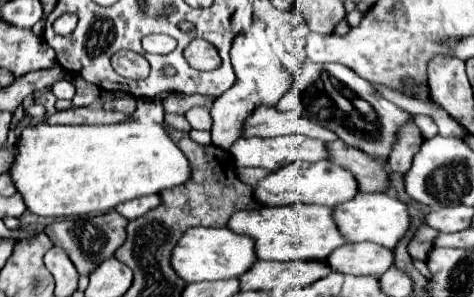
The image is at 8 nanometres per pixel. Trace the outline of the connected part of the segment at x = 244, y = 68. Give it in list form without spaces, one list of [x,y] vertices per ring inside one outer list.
[[[238,35],[232,43],[230,49],[230,59],[232,59],[232,67],[236,73],[236,83],[232,89],[228,89],[224,95],[220,95],[216,99],[216,103],[212,105],[212,143],[222,147],[222,149],[230,149],[230,145],[240,139],[242,135],[242,121],[262,103],[266,105],[276,105],[278,99],[292,87],[294,81],[294,73],[290,73],[280,61],[276,61],[276,57],[272,59],[262,59],[260,51],[256,47],[244,45],[244,35]]]

